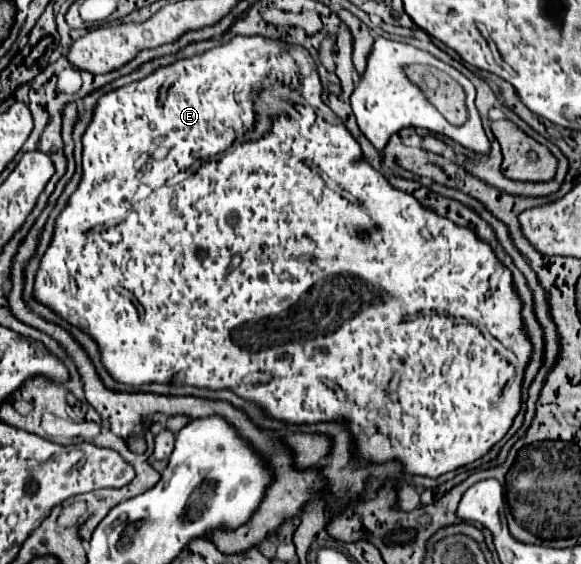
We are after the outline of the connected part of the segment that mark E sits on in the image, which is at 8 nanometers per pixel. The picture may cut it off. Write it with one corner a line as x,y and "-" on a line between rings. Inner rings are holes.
239,35
239,36
236,36
236,37
234,37
234,38
233,38
233,39
232,39
232,40
231,40
231,41
229,41
229,42
228,42
228,43
225,43
225,45
219,45
219,47
215,47
215,49
209,49
209,51
205,51
205,53
201,53
201,55
193,55
193,57
187,57
187,59
179,59
179,61
175,61
175,63
173,63
173,64
171,64
171,65
167,65
167,67
159,67
159,69
155,69
155,71
153,71
153,73
151,73
151,75
147,75
147,77
145,77
145,79
141,79
141,81
135,81
135,83
131,83
131,85
123,85
123,87
119,87
119,89
115,89
115,91
109,91
109,93
105,93
105,95
101,95
101,97
99,97
99,101
97,101
97,105
95,105
95,107
93,107
93,111
91,111
91,123
89,123
89,125
87,125
87,129
85,129
85,133
83,133
83,139
81,139
81,141
83,141
83,175
81,175
81,181
79,181
79,185
77,185
77,189
75,189
75,193
73,193
73,195
71,195
71,197
69,197
69,201
67,201
67,205
65,205
65,209
63,209
63,211
61,211
61,215
59,215
59,217
57,217
57,221
55,221
55,229
53,229
53,239
51,239
51,243
49,243
49,247
47,247
47,251
45,251
45,255
43,255
43,257
41,257
41,263
39,263
39,269
37,269
37,275
35,275
35,287
33,287
33,297
35,297
35,299
37,299
37,301
41,301
41,303
43,303
43,305
47,305
47,307
49,307
49,309
51,309
51,311
53,311
53,313
55,313
55,315
59,315
59,317
61,317
61,319
65,319
65,321
67,321
67,323
71,323
71,325
75,325
75,327
79,327
79,329
81,329
81,331
83,331
83,333
87,333
87,335
89,335
89,337
93,337
93,339
95,339
95,343
97,343
97,347
99,347
99,353
101,353
101,363
103,363
103,367
105,367
105,369
107,369
107,373
109,373
109,375
111,375
111,377
113,377
113,379
115,379
115,381
117,381
117,383
125,383
125,385
131,385
131,387
141,387
141,385
147,385
147,383
169,383
169,381
175,381
175,379
177,379
177,377
187,377
187,385
193,385
193,387
205,387
205,389
211,389
211,391
219,391
219,389
229,389
229,391
233,391
233,393
235,393
235,395
237,395
237,397
241,397
241,399
245,399
245,401
251,401
251,403
255,403
255,405
257,405
257,407
259,407
259,409
261,409
261,413
263,413
263,415
267,415
267,417
271,417
271,419
275,419
275,421
281,421
281,423
287,423
287,425
315,425
315,423
329,423
329,421
345,421
345,425
347,425
347,429
349,429
349,433
351,433
351,437
353,437
353,459
355,459
355,461
361,461
361,463
387,463
387,461
399,461
399,463
401,463
401,465
403,465
403,473
407,473
407,475
421,475
421,477
431,477
431,479
437,479
437,477
441,477
441,475
445,475
445,473
449,473
449,471
455,471
455,469
459,469
459,467
463,467
463,465
469,465
469,463
473,463
473,461
477,461
477,459
481,459
481,457
483,457
483,455
487,455
487,453
489,453
489,451
491,451
491,447
493,447
493,445
495,445
495,443
499,443
499,441
501,441
501,439
503,439
503,437
505,437
505,433
507,433
507,431
509,431
509,429
511,429
511,425
513,425
513,419
515,419
515,417
517,417
517,413
519,413
519,411
521,411
521,401
523,401
523,397
521,397
521,387
523,387
523,377
525,377
525,369
527,369
527,365
529,365
529,359
531,359
531,353
533,353
533,343
531,343
531,339
529,339
529,335
527,335
527,331
525,331
525,325
523,325
523,319
521,319
521,309
523,309
523,303
521,303
521,299
519,299
519,295
517,295
517,291
515,291
515,283
513,283
513,275
511,275
511,271
509,271
509,269
507,269
507,267
505,267
505,265
503,265
503,263
501,263
501,261
499,261
499,259
497,259
497,255
495,255
495,251
493,251
493,249
491,249
491,245
489,245
489,243
487,243
487,241
483,241
483,239
481,239
481,237
479,237
479,235
477,235
477,233
475,233
475,231
473,231
473,229
469,229
469,227
459,227
459,225
455,225
455,223
453,223
453,221
451,221
451,219
447,219
447,217
441,217
441,215
437,215
437,211
435,211
435,209
431,209
431,207
425,207
425,205
421,205
421,203
419,203
419,201
417,201
417,199
415,199
415,197
413,197
413,195
409,195
409,193
403,193
403,191
399,191
399,189
395,189
395,187
393,187
393,185
391,185
391,183
389,183
389,181
387,181
387,179
385,179
385,177
383,177
383,175
381,175
381,173
379,173
379,171
375,171
375,169
373,169
373,167
371,167
371,165
369,165
369,163
367,163
367,161
365,161
365,159
363,159
363,153
361,153
361,149
359,149
359,143
357,143
357,139
353,139
353,135
351,135
351,133
349,133
349,131
347,131
347,129
345,129
345,123
343,123
343,121
341,121
341,119
339,119
339,117
337,117
337,115
335,115
335,113
333,113
333,111
331,111
331,109
329,109
329,107
327,107
327,105
325,105
325,103
323,103
323,99
321,99
321,93
323,93
323,87
321,87
321,77
319,77
319,73
317,73
317,65
315,65
315,61
313,61
313,59
311,59
311,55
309,55
309,51
307,51
307,49
305,49
305,47
297,47
297,45
289,45
289,43
285,43
285,41
281,41
281,39
265,39
265,37
261,37
261,35
251,35
251,36
250,36
250,37
246,37
246,36
241,36
241,35
-
163,81
173,81
173,82
172,82
172,83
171,83
171,85
169,85
169,87
168,87
168,88
167,88
167,90
166,90
166,93
165,93
165,85
163,85
163,89
161,89
161,95
159,95
159,93
157,93
157,89
159,89
159,85
161,85
161,83
163,83
-
272,82
275,82
275,83
281,83
281,85
289,85
289,87
291,87
291,88
295,88
295,89
297,89
297,91
299,91
299,93
301,93
301,97
303,97
303,99
301,99
301,101
303,101
303,105
301,105
301,109
299,109
299,111
301,111
301,115
303,115
303,117
301,117
301,119
299,119
299,121
295,121
295,119
291,119
291,117
289,117
289,115
284,115
284,114
281,114
281,115
278,115
278,116
276,116
276,117
275,117
275,118
273,118
273,120
272,120
272,122
271,122
271,130
270,130
270,131
269,131
269,132
268,132
268,133
267,133
267,135
265,135
265,137
261,137
261,139
249,139
249,141
243,141
243,143
241,143
241,145
239,145
239,147
235,147
235,149
233,149
233,151
229,151
229,147
231,147
231,145
233,145
233,143
235,143
235,141
237,141
237,139
239,139
239,137
241,137
241,135
243,135
243,133
245,133
245,131
247,131
247,129
251,129
251,127
254,127
254,119
255,119
255,108
254,108
254,106
253,106
253,105
252,105
252,102
251,102
251,95
250,95
250,90
251,90
251,91
252,91
252,89
253,89
253,88
252,88
252,86
257,86
257,88
256,88
256,89
254,89
254,91
256,91
256,92
260,92
260,84
261,84
261,92
265,92
265,90
266,90
266,89
267,89
267,87
268,87
268,86
269,86
269,85
270,85
270,84
271,84
271,83
272,83
-
143,95
159,95
159,99
157,99
157,103
155,103
155,107
153,107
153,123
151,123
151,121
149,121
149,125
147,125
147,131
143,131
-
179,171
187,171
187,173
189,173
189,177
185,177
185,179
181,179
181,181
179,181
179,179
173,179
173,177
175,177
175,175
177,175
177,173
179,173
-
197,249
209,249
209,253
207,253
207,257
205,257
205,259
203,259
203,261
201,261
201,259
197,259
197,257
195,257
195,251
197,251
-
235,253
239,253
239,255
241,255
241,257
243,257
243,261
241,261
241,265
239,265
239,267
237,267
237,269
235,269
235,271
233,271
233,273
229,273
229,275
227,275
227,265
229,265
229,261
231,261
231,255
235,255
-
319,263
327,263
327,269
331,269
331,267
337,267
337,273
331,273
331,271
323,271
323,267
319,267

